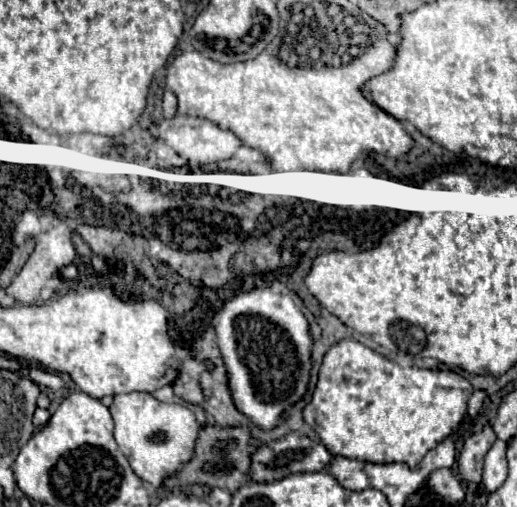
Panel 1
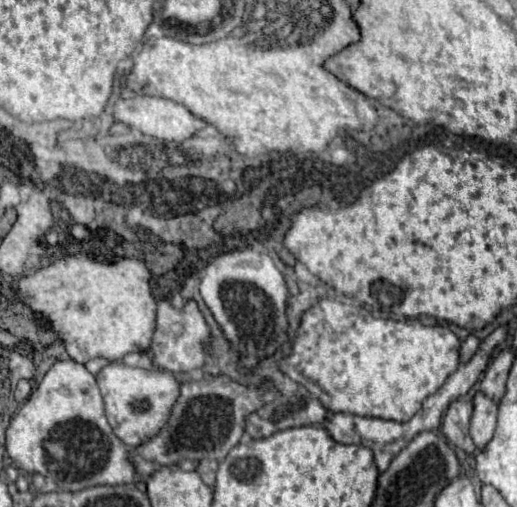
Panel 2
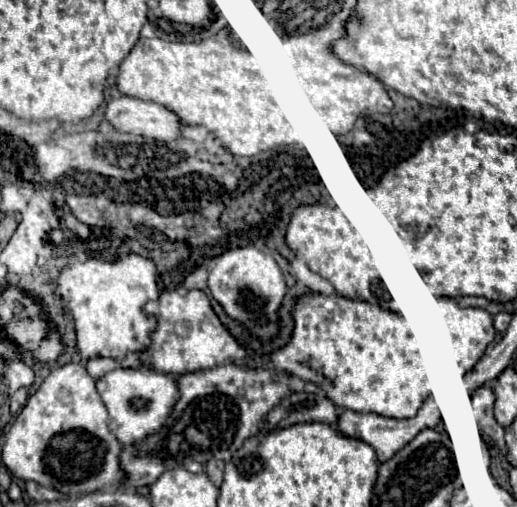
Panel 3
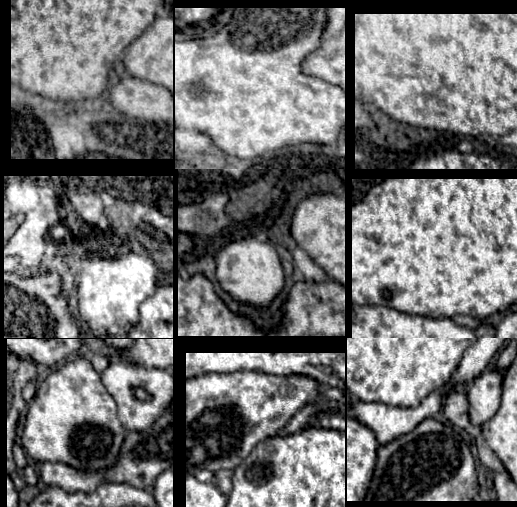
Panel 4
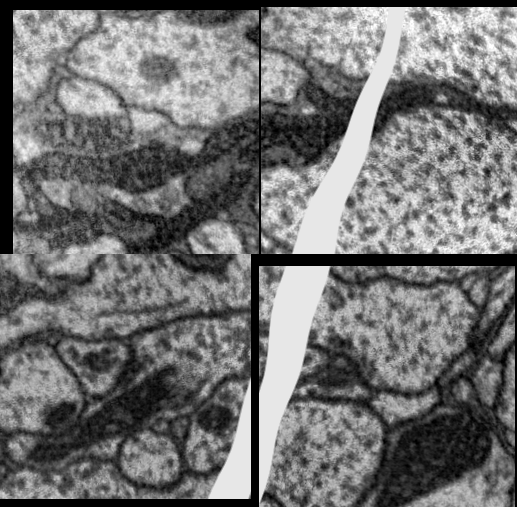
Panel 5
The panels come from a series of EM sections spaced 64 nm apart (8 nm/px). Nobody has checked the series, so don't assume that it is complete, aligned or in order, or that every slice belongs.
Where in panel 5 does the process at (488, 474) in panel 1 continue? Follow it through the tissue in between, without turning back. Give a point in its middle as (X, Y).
(489, 373)

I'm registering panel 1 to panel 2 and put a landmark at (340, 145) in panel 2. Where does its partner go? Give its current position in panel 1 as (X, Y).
(363, 163)

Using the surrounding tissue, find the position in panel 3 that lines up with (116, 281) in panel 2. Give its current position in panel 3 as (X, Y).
(123, 282)

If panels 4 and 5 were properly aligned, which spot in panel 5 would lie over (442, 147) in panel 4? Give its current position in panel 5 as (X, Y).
(415, 104)

